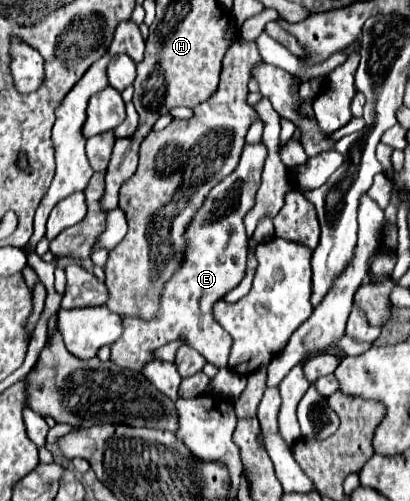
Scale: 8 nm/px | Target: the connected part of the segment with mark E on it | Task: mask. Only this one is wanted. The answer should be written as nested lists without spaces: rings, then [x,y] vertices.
[[[246,144],[238,168],[212,188],[212,192],[204,200],[204,206],[186,232],[188,254],[184,266],[164,288],[158,316],[150,322],[140,318],[124,318],[124,334],[118,342],[112,344],[110,360],[114,364],[138,372],[144,368],[144,364],[156,358],[154,350],[176,340],[178,336],[186,338],[186,342],[196,348],[206,358],[206,362],[218,368],[224,368],[228,364],[232,338],[214,320],[212,302],[224,298],[224,294],[236,288],[244,278],[248,254],[244,214],[254,206],[256,190],[260,186],[260,170],[264,166],[266,154],[268,150],[264,144]]]

